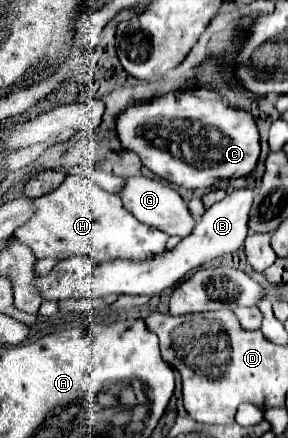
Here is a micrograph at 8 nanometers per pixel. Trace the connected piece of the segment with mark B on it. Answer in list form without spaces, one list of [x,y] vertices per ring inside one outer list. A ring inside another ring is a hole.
[[[253,188],[235,190],[233,194],[225,196],[221,202],[217,202],[205,210],[205,214],[197,222],[193,234],[183,238],[173,250],[161,252],[155,258],[145,258],[145,262],[113,260],[113,262],[99,262],[97,264],[91,258],[73,256],[73,258],[61,260],[47,276],[36,278],[33,284],[39,288],[39,293],[45,300],[67,300],[67,298],[75,298],[75,296],[93,300],[105,298],[109,294],[115,294],[115,296],[121,296],[121,294],[145,294],[145,296],[161,294],[163,290],[179,284],[191,270],[201,268],[201,264],[211,262],[211,260],[221,258],[221,256],[227,256],[227,254],[233,254],[233,252],[243,248],[253,196],[255,196]],[[57,274],[61,274],[63,282],[57,280],[57,288],[55,288],[55,276]]]

